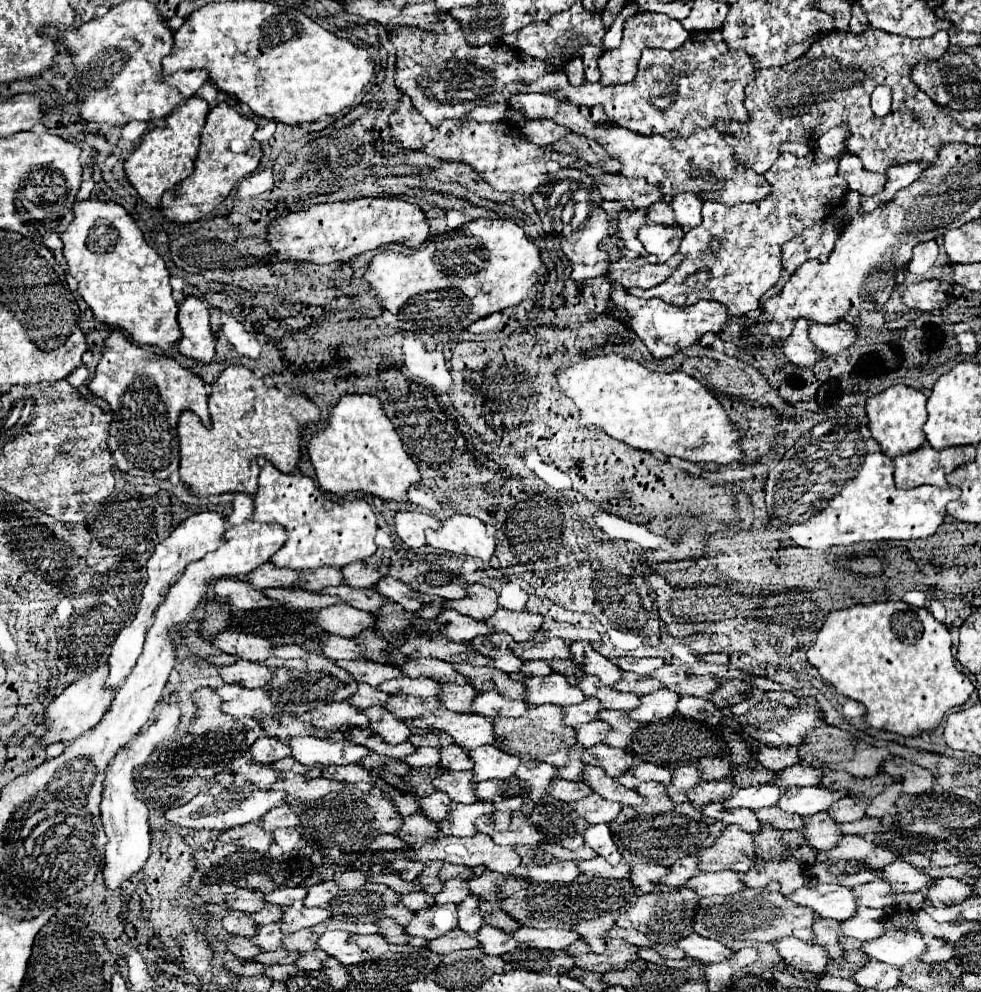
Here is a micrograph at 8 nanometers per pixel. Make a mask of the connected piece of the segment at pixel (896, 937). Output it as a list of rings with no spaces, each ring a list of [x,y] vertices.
[[[886,930],[880,938],[864,942],[862,952],[872,960],[900,968],[906,962],[918,960],[918,956],[924,952],[924,938],[918,932]]]

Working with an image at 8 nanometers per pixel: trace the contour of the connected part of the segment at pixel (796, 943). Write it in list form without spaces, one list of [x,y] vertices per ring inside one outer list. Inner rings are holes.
[[[782,938],[774,946],[776,946],[780,958],[796,970],[822,974],[828,964],[828,956],[826,956],[824,948],[812,946],[810,942],[802,942],[796,938]]]

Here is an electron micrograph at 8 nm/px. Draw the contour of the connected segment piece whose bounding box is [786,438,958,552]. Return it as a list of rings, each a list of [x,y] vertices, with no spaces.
[[[866,438],[866,446],[870,446],[870,450],[866,450],[858,474],[854,474],[854,478],[850,478],[850,482],[846,482],[830,502],[826,502],[826,506],[820,506],[814,518],[786,526],[786,534],[796,546],[824,552],[832,546],[850,546],[872,540],[918,540],[932,536],[942,524],[946,504],[958,498],[958,490],[936,486],[898,490],[892,478],[892,460],[880,452],[874,438]]]

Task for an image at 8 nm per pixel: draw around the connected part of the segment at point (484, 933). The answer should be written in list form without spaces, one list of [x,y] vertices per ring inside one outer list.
[[[482,926],[478,932],[476,932],[476,938],[480,942],[480,948],[484,954],[504,954],[504,952],[510,952],[518,946],[518,942],[514,942],[510,938],[510,934],[498,930],[498,928],[492,928],[492,926]]]

